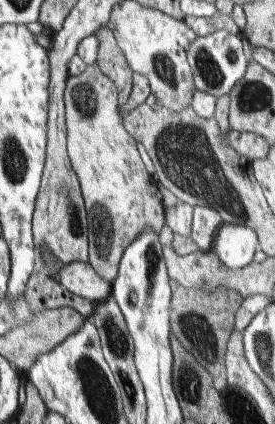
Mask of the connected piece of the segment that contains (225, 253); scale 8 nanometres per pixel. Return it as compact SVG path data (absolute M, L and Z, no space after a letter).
M224 223L213 240L212 253L229 269L247 267L259 249L257 233L247 226Z

